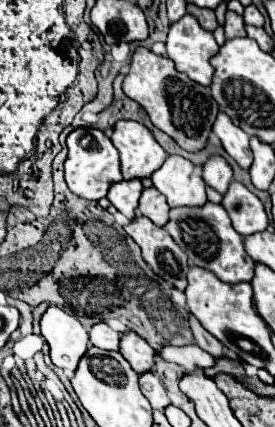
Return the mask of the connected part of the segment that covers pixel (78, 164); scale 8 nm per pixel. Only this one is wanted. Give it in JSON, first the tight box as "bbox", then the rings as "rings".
{"bbox":[64,129,122,199],"rings":[[[76,129],[66,139],[68,145],[68,159],[64,163],[66,169],[66,183],[68,189],[84,199],[102,199],[106,197],[112,183],[122,179],[120,173],[120,159],[116,155],[116,147],[100,129]]]}

